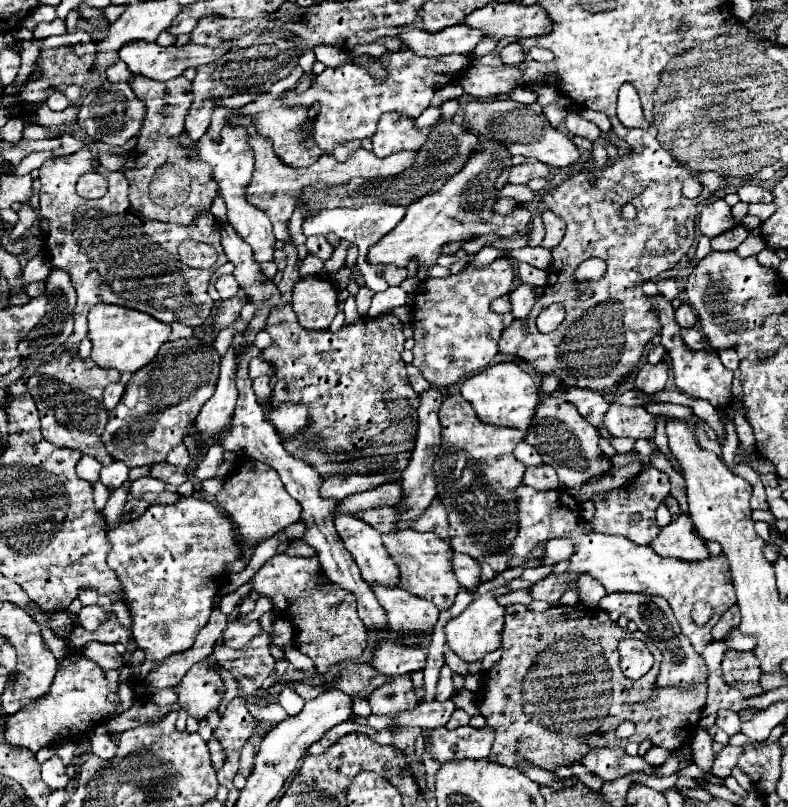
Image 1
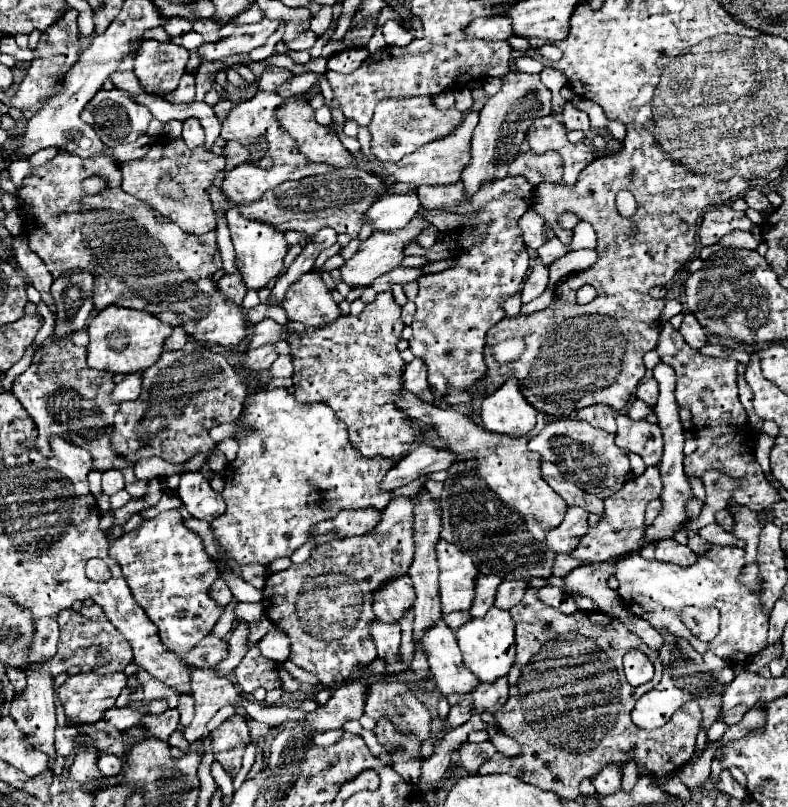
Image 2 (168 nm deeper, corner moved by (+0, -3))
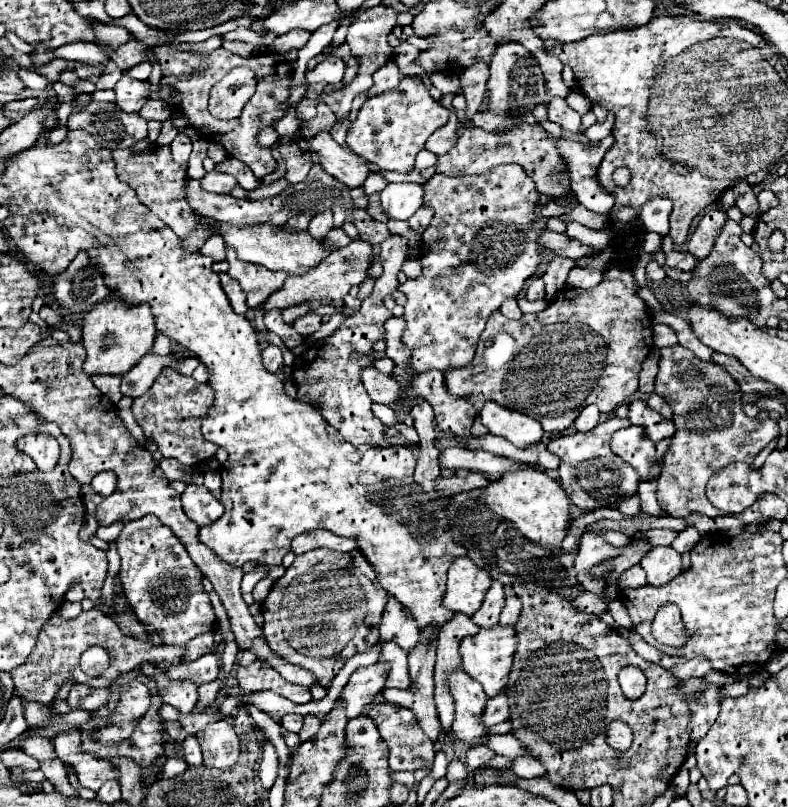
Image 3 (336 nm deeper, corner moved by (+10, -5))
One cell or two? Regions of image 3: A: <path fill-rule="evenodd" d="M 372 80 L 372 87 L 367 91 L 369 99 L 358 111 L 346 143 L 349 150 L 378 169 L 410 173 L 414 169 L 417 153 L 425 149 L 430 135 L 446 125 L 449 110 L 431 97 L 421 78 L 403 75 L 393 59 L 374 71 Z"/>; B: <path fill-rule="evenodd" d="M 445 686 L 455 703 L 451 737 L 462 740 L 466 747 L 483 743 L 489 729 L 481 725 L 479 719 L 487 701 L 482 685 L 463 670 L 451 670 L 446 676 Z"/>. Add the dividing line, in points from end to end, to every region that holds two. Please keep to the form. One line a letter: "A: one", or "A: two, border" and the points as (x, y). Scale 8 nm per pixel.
A: two, border (405, 76), (393, 88), (384, 90), (369, 98)
B: one

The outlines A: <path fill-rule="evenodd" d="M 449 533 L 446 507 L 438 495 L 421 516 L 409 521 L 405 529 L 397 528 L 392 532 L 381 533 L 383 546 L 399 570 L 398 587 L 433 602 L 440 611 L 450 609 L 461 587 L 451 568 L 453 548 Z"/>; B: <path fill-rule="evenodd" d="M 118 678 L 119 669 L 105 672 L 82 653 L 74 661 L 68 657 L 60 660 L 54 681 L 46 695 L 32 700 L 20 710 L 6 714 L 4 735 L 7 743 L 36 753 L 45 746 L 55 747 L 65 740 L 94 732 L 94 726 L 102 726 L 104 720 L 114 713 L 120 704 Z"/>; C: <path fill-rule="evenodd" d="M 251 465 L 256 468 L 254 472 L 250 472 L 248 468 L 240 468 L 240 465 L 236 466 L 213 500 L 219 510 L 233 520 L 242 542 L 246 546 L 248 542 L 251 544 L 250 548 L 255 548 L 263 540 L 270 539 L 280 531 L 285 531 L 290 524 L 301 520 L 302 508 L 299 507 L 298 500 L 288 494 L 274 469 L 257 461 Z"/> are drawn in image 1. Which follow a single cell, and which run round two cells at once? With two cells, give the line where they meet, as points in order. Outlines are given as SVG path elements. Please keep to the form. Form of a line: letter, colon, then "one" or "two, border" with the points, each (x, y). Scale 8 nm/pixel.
A: two, border (406, 527), (418, 531), (433, 532), (449, 544)
B: one
C: one

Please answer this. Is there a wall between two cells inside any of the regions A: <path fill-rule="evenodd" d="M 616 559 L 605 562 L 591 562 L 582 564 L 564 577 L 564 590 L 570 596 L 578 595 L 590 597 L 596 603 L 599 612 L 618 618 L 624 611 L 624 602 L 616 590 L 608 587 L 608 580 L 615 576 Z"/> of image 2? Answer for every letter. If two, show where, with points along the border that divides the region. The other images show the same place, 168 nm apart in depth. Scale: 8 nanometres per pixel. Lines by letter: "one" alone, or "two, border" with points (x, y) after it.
A: one

